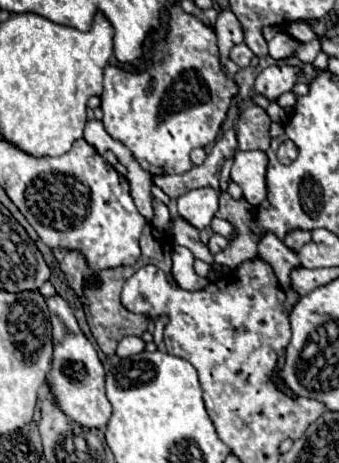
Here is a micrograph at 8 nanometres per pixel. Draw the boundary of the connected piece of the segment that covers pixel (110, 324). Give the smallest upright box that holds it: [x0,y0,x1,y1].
[59,251,149,355]

